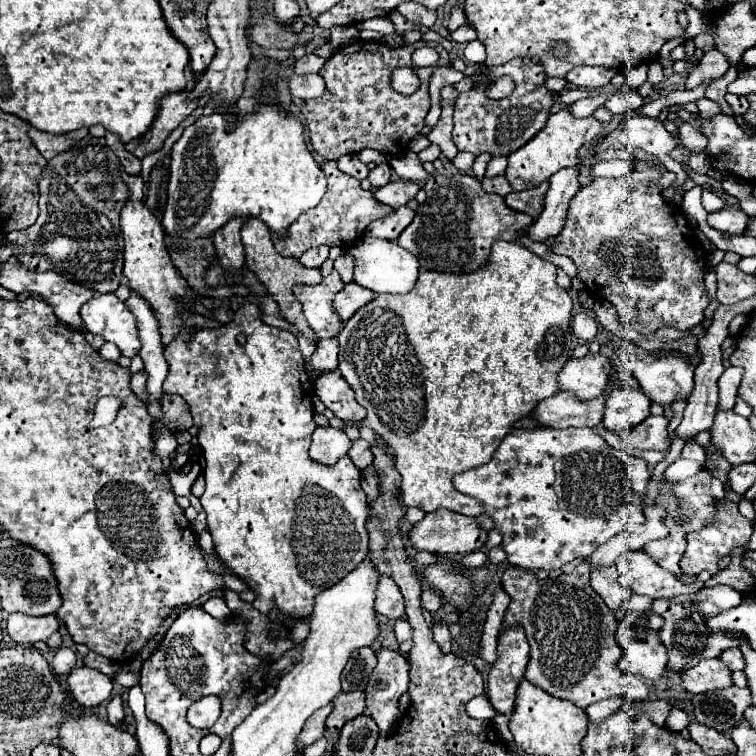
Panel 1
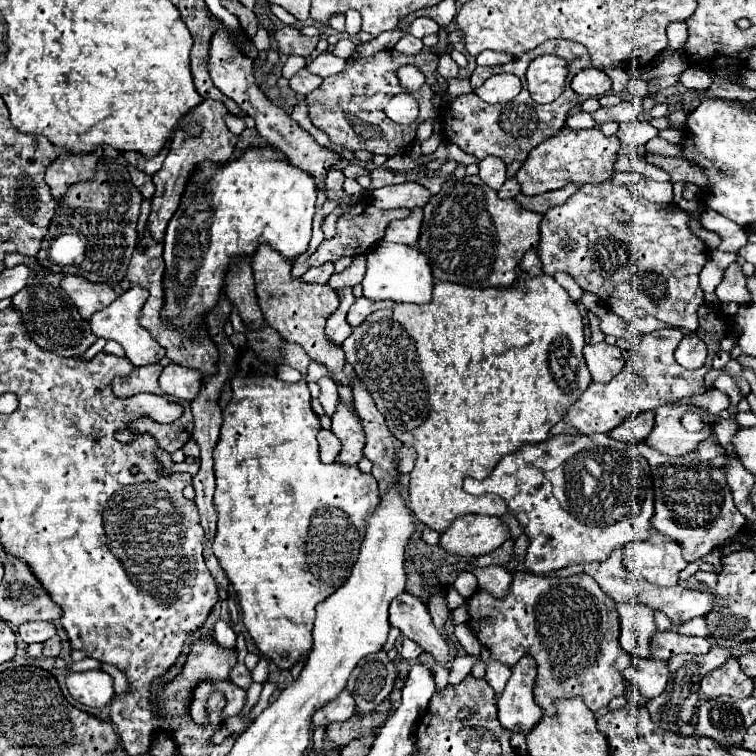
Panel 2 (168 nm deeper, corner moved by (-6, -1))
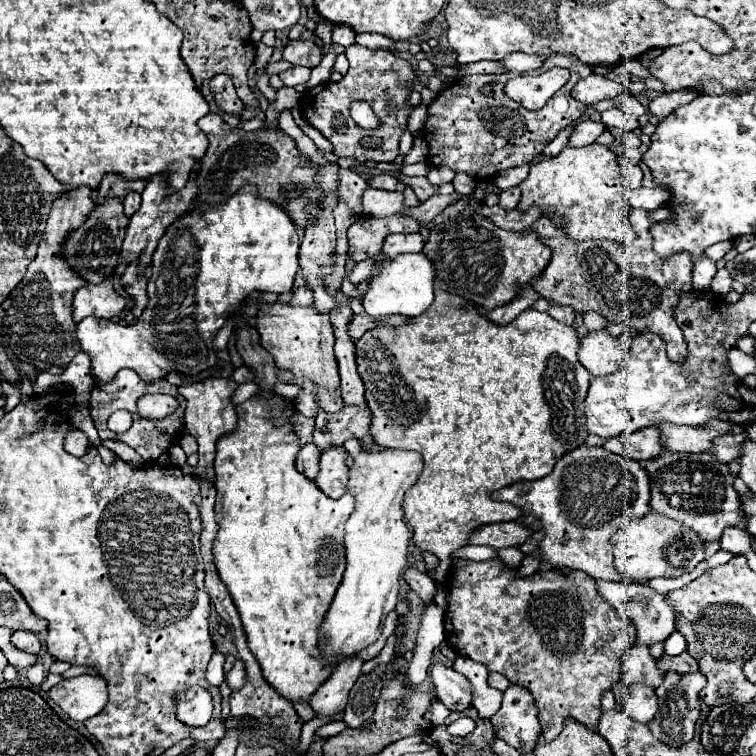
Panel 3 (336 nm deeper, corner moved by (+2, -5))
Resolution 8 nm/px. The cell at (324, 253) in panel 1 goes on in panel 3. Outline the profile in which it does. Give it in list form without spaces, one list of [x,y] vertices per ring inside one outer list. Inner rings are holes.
[[[299,287],[293,291],[293,299],[289,301],[289,305],[313,305],[313,291],[309,287]]]

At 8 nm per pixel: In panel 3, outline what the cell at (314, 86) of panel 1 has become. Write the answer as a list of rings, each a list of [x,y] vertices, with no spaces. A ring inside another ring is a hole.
[[[291,67],[283,73],[279,73],[285,87],[295,87],[299,83],[305,83],[305,81],[309,81],[309,75],[311,75],[311,69],[307,69],[307,67]]]

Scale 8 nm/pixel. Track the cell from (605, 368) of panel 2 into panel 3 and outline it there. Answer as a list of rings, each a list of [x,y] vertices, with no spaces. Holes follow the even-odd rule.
[[[607,329],[591,331],[581,339],[579,347],[579,363],[593,375],[609,375],[619,365],[623,365],[627,357],[629,345],[623,343],[621,337],[611,337]]]

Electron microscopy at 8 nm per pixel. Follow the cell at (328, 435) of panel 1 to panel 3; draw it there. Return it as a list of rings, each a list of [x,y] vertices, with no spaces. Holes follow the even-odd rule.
[[[313,443],[301,447],[297,459],[295,459],[295,467],[307,477],[307,479],[315,479],[319,473],[319,451]]]

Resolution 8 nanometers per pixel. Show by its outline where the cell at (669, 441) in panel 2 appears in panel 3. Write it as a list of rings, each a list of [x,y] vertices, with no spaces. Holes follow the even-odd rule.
[[[713,419],[703,427],[687,427],[687,425],[671,425],[663,423],[659,425],[663,435],[665,449],[673,453],[703,453],[711,449],[711,443],[715,437],[725,435],[731,431],[731,423]]]

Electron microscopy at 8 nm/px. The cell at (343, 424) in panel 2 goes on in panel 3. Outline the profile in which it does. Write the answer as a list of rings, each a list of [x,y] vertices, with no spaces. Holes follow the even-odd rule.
[[[331,447],[321,455],[321,467],[315,485],[331,499],[339,499],[345,493],[347,473],[349,473],[345,457],[347,451],[343,447]]]

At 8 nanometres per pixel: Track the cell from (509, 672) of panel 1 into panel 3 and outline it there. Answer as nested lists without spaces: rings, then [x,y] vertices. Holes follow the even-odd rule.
[[[511,685],[503,693],[503,705],[491,717],[491,725],[497,737],[523,755],[533,753],[539,743],[541,727],[537,721],[537,707],[525,687]]]

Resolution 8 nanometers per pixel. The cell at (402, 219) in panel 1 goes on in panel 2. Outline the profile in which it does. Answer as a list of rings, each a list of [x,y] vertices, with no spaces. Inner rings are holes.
[[[411,209],[407,219],[391,221],[387,225],[387,231],[385,231],[385,241],[403,243],[403,245],[417,245],[421,219],[423,219],[423,211],[421,209]]]

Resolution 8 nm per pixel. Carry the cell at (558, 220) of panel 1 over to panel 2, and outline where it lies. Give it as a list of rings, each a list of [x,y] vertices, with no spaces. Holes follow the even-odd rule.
[[[527,251],[527,253],[523,255],[521,269],[523,269],[523,271],[527,271],[529,275],[539,275],[539,271],[541,271],[541,259],[539,259],[539,251]]]

